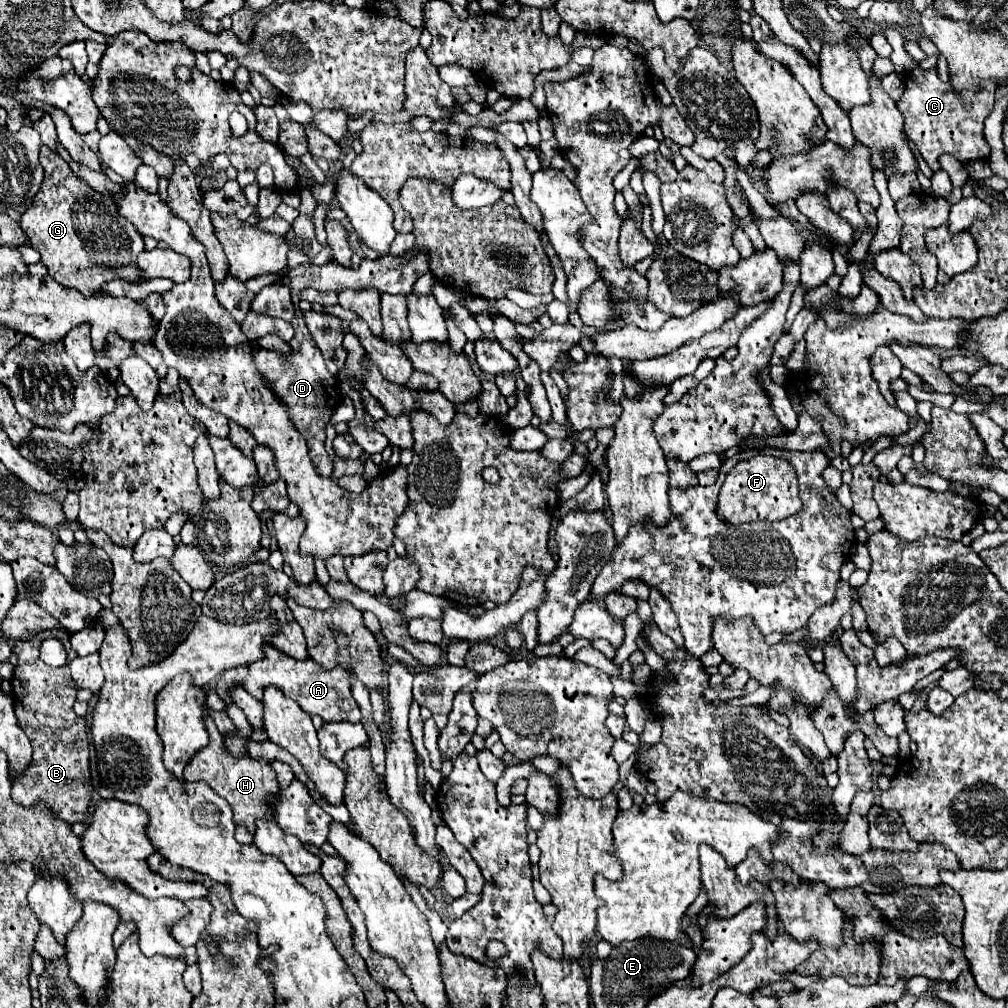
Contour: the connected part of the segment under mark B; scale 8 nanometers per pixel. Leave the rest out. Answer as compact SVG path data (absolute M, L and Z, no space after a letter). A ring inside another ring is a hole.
M63 628L43 630L43 634L35 634L35 638L29 638L27 642L13 644L13 652L19 656L19 664L15 666L11 678L15 714L33 746L31 764L19 778L13 778L13 798L23 806L33 806L37 800L43 800L65 822L75 824L87 818L87 808L93 802L87 720L73 712L79 688L73 682L69 668L51 668L39 658L39 646L45 638L61 640L67 648L69 660L77 658L77 652L69 644L69 634ZM83 776L87 776L87 780L83 780Z

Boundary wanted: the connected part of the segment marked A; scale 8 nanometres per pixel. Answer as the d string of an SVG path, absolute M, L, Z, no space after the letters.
M267 646L265 658L249 664L249 674L243 682L243 688L257 700L263 698L265 686L281 688L283 694L287 698L295 700L297 704L301 704L301 708L307 714L319 714L325 722L341 722L341 720L359 722L361 720L359 706L351 696L351 676L341 666L335 666L331 670L323 670L323 666L319 666L311 658L295 660L295 658L287 656L285 652L277 650L275 646Z

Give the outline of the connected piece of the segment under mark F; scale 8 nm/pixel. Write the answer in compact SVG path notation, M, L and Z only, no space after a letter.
M753 456L741 460L725 478L725 484L719 490L719 518L725 522L741 524L755 520L783 520L801 510L803 502L799 498L799 484L795 468L773 456Z

